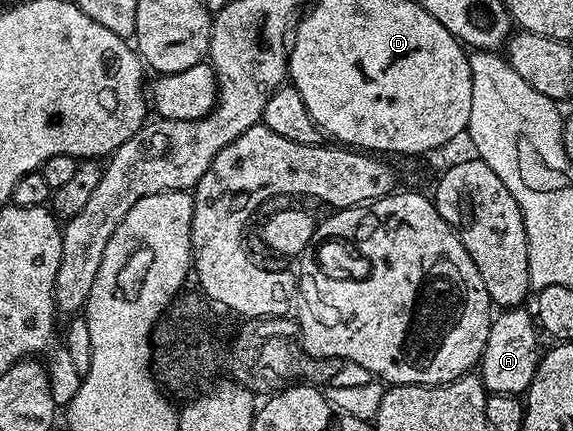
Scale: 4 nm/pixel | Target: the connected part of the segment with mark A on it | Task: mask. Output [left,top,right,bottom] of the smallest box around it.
[477,307,541,395]

